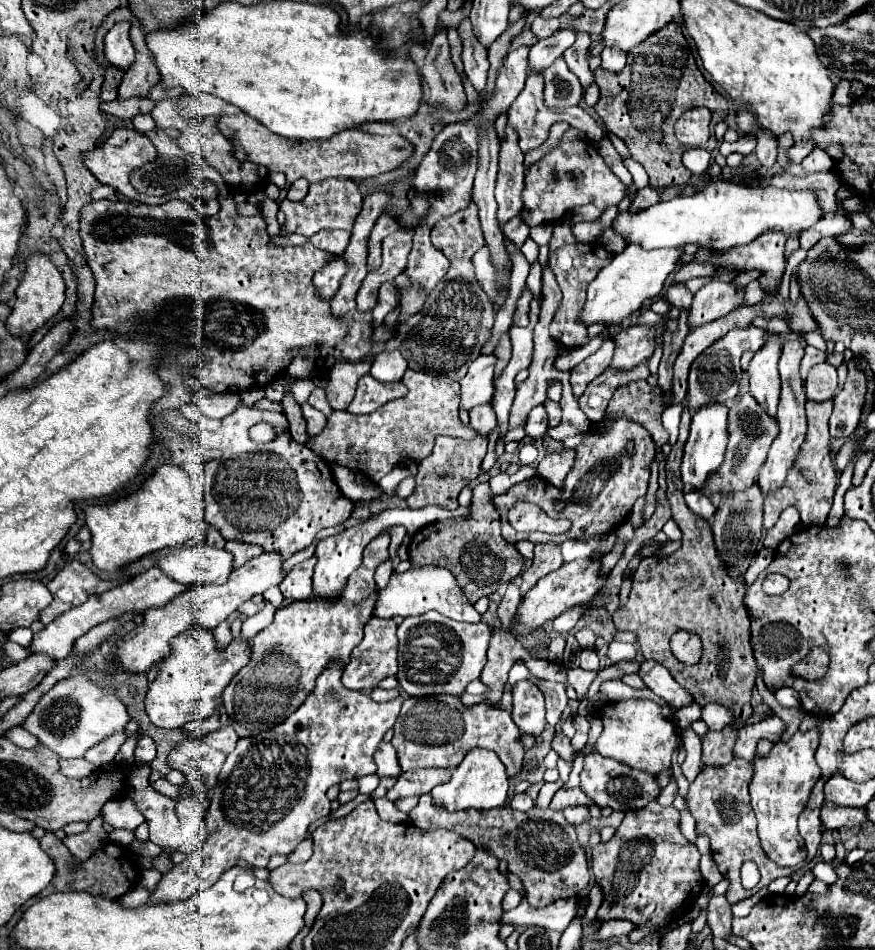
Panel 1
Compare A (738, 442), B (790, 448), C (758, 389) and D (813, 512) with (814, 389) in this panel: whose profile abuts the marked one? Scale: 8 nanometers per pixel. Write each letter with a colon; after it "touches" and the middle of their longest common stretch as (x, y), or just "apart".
A: apart
B: touches (804, 393)
C: apart
D: touches (820, 401)

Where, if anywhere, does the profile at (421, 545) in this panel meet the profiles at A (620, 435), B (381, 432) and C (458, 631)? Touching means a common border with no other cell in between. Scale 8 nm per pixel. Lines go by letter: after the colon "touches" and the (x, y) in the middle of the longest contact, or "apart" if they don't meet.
A: touches (499, 523)
B: apart
C: apart

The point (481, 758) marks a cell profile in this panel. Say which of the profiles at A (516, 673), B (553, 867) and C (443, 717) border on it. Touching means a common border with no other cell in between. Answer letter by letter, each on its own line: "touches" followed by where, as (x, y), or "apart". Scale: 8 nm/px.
A: apart
B: touches (461, 809)
C: touches (490, 750)

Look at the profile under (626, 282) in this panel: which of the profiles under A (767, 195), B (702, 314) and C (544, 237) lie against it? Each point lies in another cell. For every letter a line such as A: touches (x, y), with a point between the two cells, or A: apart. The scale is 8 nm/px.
A: touches (655, 248)
B: apart
C: apart

